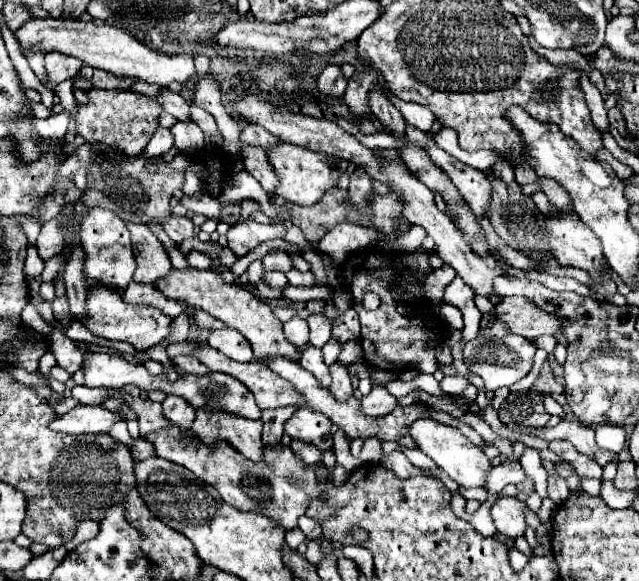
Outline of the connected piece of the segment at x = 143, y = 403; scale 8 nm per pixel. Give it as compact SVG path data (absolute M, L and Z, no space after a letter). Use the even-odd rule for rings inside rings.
M116 388L116 390L110 390L110 396L112 398L122 398L130 404L130 408L138 414L138 422L140 422L140 436L146 438L148 434L160 430L160 428L170 428L172 424L164 418L162 414L162 404L158 402L152 402L148 398L132 398L130 394L122 392L122 388Z

